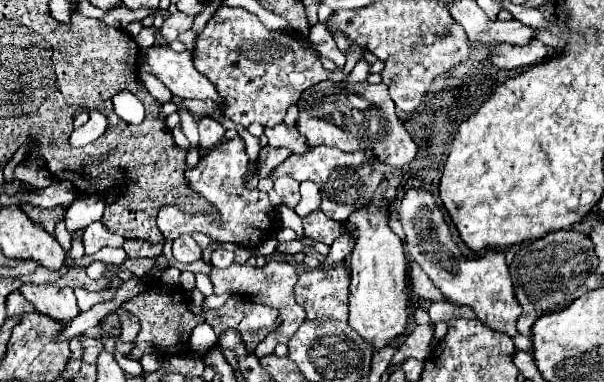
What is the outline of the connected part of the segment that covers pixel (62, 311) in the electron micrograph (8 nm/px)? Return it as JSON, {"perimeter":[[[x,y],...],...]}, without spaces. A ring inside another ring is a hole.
{"perimeter":[[[24,283],[20,287],[20,293],[36,307],[38,313],[50,315],[54,319],[62,319],[68,323],[80,313],[72,287]]]}

